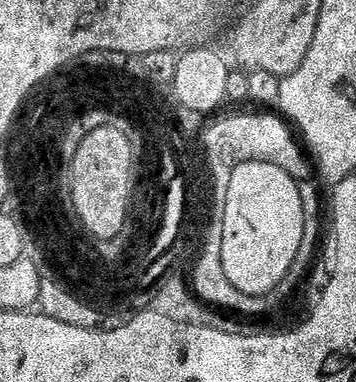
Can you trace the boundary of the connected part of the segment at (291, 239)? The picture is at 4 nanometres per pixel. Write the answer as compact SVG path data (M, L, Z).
M245 162L233 170L222 215L223 237L218 237L217 243L221 250L225 278L229 278L229 282L241 290L241 294L267 296L276 291L280 282L289 274L297 258L297 250L301 250L301 234L305 234L305 214L308 211L303 205L303 192L299 189L299 183L296 177L281 170L281 166L273 166L269 162Z

